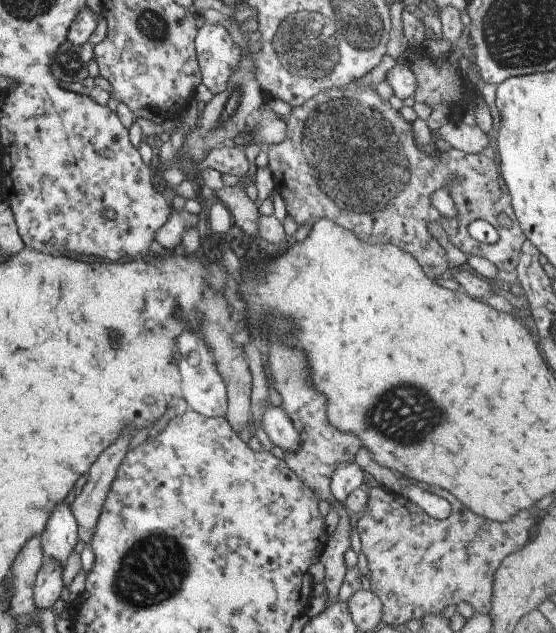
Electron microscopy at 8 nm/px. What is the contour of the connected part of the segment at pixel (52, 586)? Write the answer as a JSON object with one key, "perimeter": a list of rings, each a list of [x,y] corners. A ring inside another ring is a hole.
{"perimeter":[[[50,560],[41,566],[34,583],[34,604],[38,610],[48,610],[62,596],[63,568],[55,561]]]}

